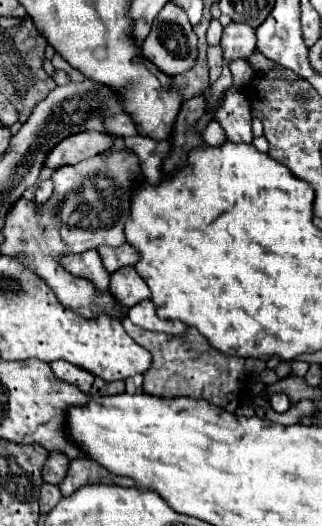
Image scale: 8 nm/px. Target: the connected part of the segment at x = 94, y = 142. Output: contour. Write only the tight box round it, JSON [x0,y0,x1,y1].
[43,132,113,168]

